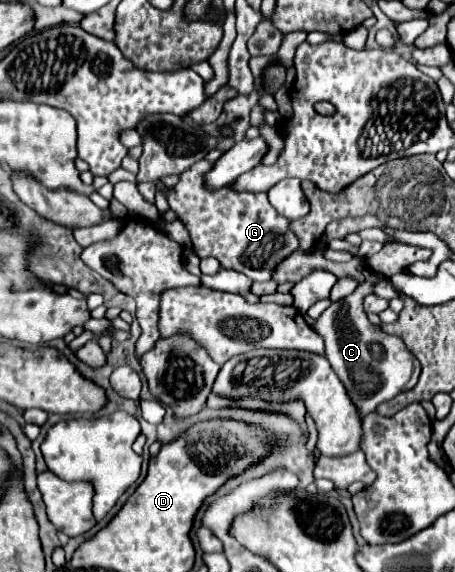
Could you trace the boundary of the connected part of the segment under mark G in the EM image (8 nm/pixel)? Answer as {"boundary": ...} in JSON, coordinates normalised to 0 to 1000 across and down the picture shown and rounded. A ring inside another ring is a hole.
{"boundary":[[[444,278],[409,295],[365,341],[374,365],[413,400],[435,449],[475,449],[488,467],[527,474],[554,491],[593,491],[598,474],[659,435],[651,407],[637,404],[642,386],[593,358],[585,337],[527,337],[510,330],[510,320],[492,330],[457,330],[448,306],[466,292],[466,281]]]}

